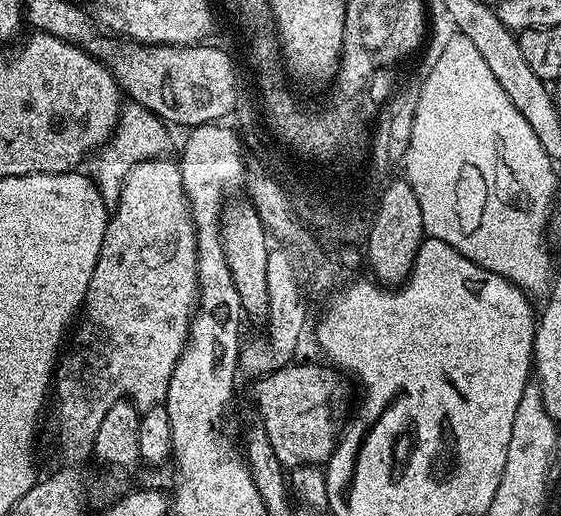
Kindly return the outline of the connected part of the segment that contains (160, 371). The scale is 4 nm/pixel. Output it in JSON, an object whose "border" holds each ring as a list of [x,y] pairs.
{"border":[[[169,157],[149,158],[136,164],[124,176],[124,184],[120,188],[120,200],[113,207],[106,223],[104,244],[100,244],[100,256],[96,260],[96,268],[92,272],[92,280],[88,284],[84,313],[77,323],[78,331],[74,334],[74,347],[63,353],[56,363],[56,377],[52,382],[52,406],[54,402],[54,434],[58,437],[58,446],[62,454],[71,463],[81,463],[81,458],[90,458],[94,453],[96,431],[104,420],[104,412],[112,408],[112,404],[129,400],[139,408],[163,405],[168,392],[168,382],[172,380],[172,372],[186,347],[186,337],[190,335],[190,321],[194,319],[194,311],[198,305],[198,261],[196,260],[196,238],[194,236],[194,221],[190,218],[190,203],[186,200],[184,184],[182,183],[182,168],[177,161],[169,162]]]}

